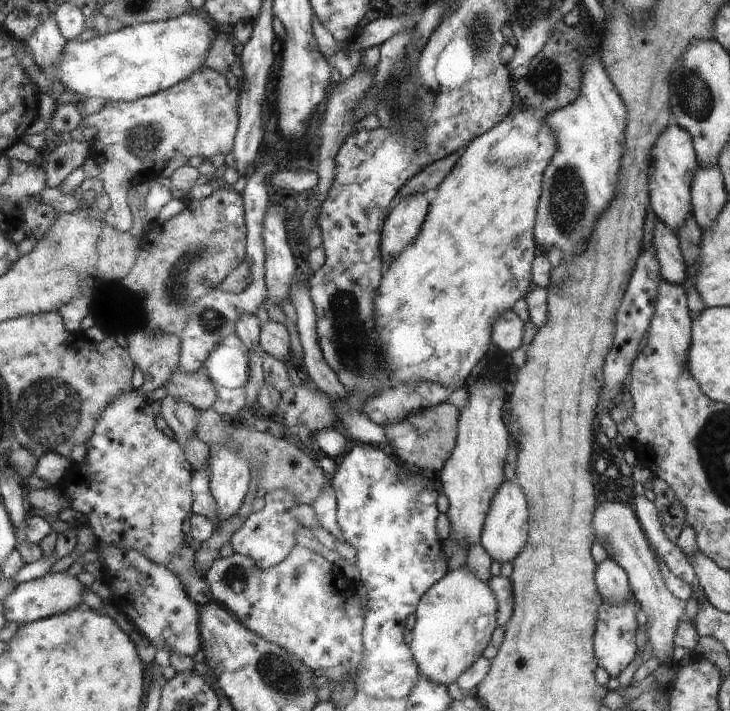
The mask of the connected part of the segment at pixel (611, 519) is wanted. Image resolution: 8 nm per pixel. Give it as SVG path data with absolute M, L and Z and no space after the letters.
M604 501L596 509L593 527L609 558L627 571L631 590L635 592L635 599L647 616L648 642L653 648L649 654L656 656L660 665L675 665L675 661L668 655L668 650L671 646L676 649L675 632L687 602L676 598L665 585L656 554L647 541L636 513L626 503Z

